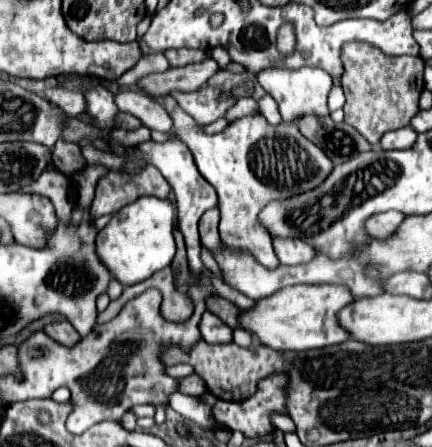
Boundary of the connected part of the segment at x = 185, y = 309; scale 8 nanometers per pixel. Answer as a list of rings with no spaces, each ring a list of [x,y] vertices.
[[[159,271],[159,273],[153,273],[153,277],[143,281],[143,283],[135,283],[133,287],[125,287],[121,297],[113,299],[109,303],[109,307],[99,313],[97,323],[105,323],[105,321],[113,319],[119,313],[119,307],[123,307],[129,299],[141,295],[143,291],[147,291],[151,287],[159,289],[161,295],[163,295],[163,317],[167,321],[185,321],[185,319],[189,319],[191,313],[193,313],[193,303],[183,291],[175,289],[169,279],[171,279],[171,271]]]

